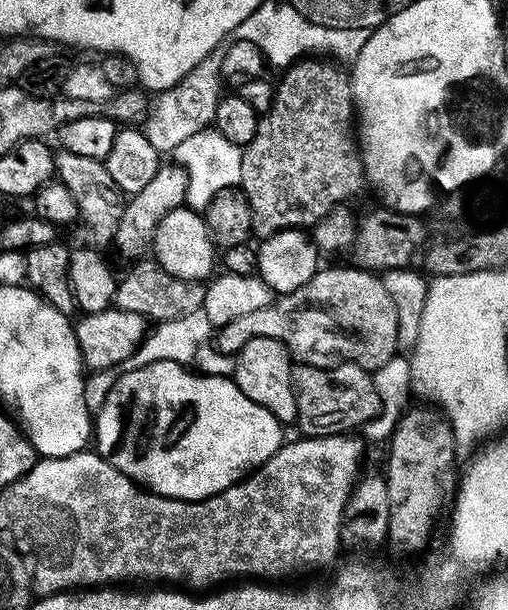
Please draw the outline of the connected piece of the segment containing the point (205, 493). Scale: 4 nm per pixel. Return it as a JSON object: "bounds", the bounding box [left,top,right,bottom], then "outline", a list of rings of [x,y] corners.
{"bounds":[94,362,286,502],"outline":[[[155,362],[137,370],[121,373],[112,389],[107,391],[103,398],[104,403],[101,404],[100,411],[97,414],[95,411],[94,414],[95,453],[106,459],[114,468],[118,468],[118,472],[125,474],[131,482],[135,482],[137,486],[153,494],[160,495],[161,498],[177,498],[187,502],[197,502],[203,498],[214,496],[233,486],[234,483],[240,481],[266,460],[270,460],[270,456],[274,456],[274,452],[278,452],[286,441],[285,427],[276,418],[270,416],[270,412],[266,412],[266,408],[262,408],[262,404],[254,404],[254,400],[250,400],[250,396],[246,396],[246,392],[242,392],[242,388],[238,388],[238,384],[231,377],[219,378],[218,376],[193,372],[187,365],[178,362]]]}

